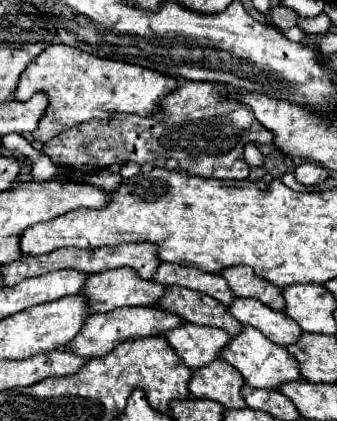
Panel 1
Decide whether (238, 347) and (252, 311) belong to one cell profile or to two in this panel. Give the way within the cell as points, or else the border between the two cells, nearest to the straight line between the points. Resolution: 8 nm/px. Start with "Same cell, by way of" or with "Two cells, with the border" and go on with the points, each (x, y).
Two cells, with the border (243, 325), (257, 328), (272, 343), (286, 347)

